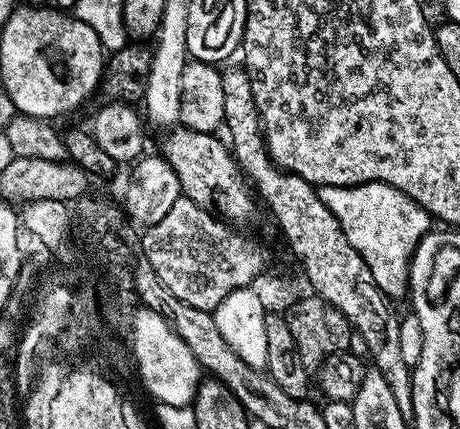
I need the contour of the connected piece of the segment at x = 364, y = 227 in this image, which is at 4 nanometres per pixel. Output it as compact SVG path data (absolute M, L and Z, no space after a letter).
M372 182L357 184L345 188L318 189L317 195L332 214L339 220L343 233L365 258L369 270L373 274L373 282L384 296L408 295L407 270L411 263L411 255L422 236L426 236L433 228L433 217L420 204L410 200L401 190L388 184Z

